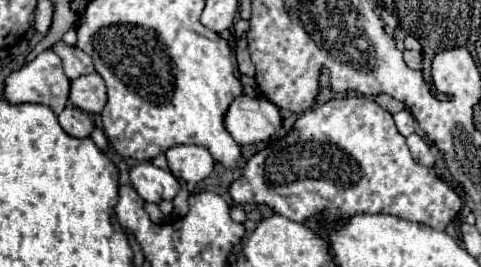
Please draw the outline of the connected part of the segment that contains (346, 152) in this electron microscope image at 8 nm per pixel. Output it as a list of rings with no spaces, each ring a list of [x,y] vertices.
[[[369,96],[329,100],[327,104],[305,110],[283,138],[267,142],[265,148],[247,160],[239,180],[231,182],[229,194],[237,204],[265,204],[277,214],[309,226],[315,226],[313,218],[321,214],[321,210],[327,210],[329,214],[383,212],[431,226],[433,230],[445,230],[463,206],[455,190],[439,180],[433,168],[425,168],[411,158],[407,142],[399,134],[391,112],[381,108]]]

